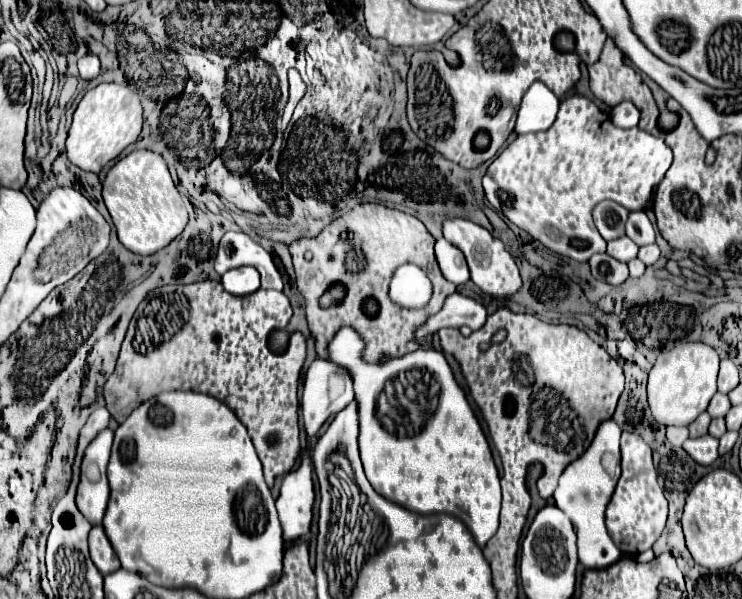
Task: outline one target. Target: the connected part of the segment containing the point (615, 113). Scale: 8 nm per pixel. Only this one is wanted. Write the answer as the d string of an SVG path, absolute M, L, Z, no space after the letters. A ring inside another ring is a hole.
M623 107L611 111L611 121L617 127L623 127L623 129L631 129L631 127L635 127L639 123L639 119L631 119L631 115L627 115L627 111L623 111Z

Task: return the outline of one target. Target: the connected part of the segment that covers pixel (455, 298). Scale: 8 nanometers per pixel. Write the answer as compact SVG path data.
M461 293L449 295L443 309L437 315L431 315L421 327L415 331L415 343L427 343L427 337L437 333L441 327L461 327L467 325L473 331L483 327L487 319L487 311L481 303L477 303L471 297L465 297Z

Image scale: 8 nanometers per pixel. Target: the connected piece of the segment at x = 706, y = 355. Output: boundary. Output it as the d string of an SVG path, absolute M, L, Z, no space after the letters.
M675 341L671 347L665 347L649 371L647 383L647 399L657 423L677 427L691 425L707 409L711 397L717 393L717 371L719 355L705 343Z

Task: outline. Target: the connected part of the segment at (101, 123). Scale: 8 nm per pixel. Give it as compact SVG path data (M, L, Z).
M101 83L87 91L73 113L73 123L67 137L69 161L83 171L99 173L109 161L119 157L125 147L137 141L143 123L141 113L141 101L127 85Z

